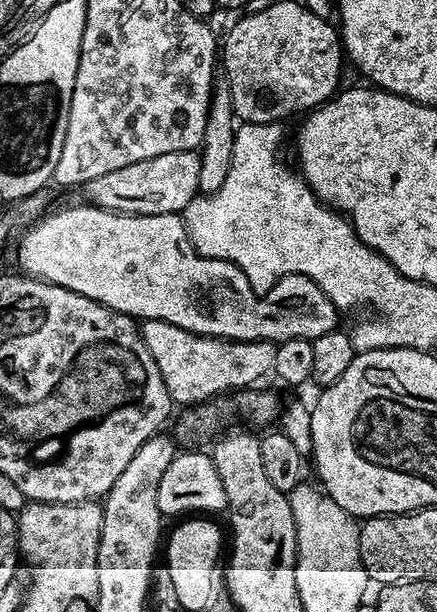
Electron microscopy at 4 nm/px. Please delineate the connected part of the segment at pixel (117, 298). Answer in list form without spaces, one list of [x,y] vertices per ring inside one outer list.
[[[78,201],[72,207],[63,207],[60,211],[48,210],[42,217],[34,220],[31,227],[19,239],[19,263],[26,274],[32,275],[34,279],[44,279],[47,283],[56,283],[70,291],[81,293],[81,297],[89,297],[101,305],[105,305],[114,311],[120,311],[131,316],[136,321],[145,319],[156,319],[157,321],[169,321],[169,325],[177,325],[194,335],[208,335],[214,339],[236,339],[237,341],[269,341],[276,345],[287,339],[316,339],[325,337],[325,333],[336,330],[340,326],[339,318],[341,312],[333,305],[330,299],[317,284],[304,275],[286,275],[281,277],[269,289],[269,293],[262,297],[253,297],[249,281],[243,278],[238,263],[230,263],[227,259],[210,259],[199,255],[197,249],[192,245],[191,238],[187,232],[187,226],[178,214],[173,215],[126,215],[109,209],[101,209],[86,201]]]

